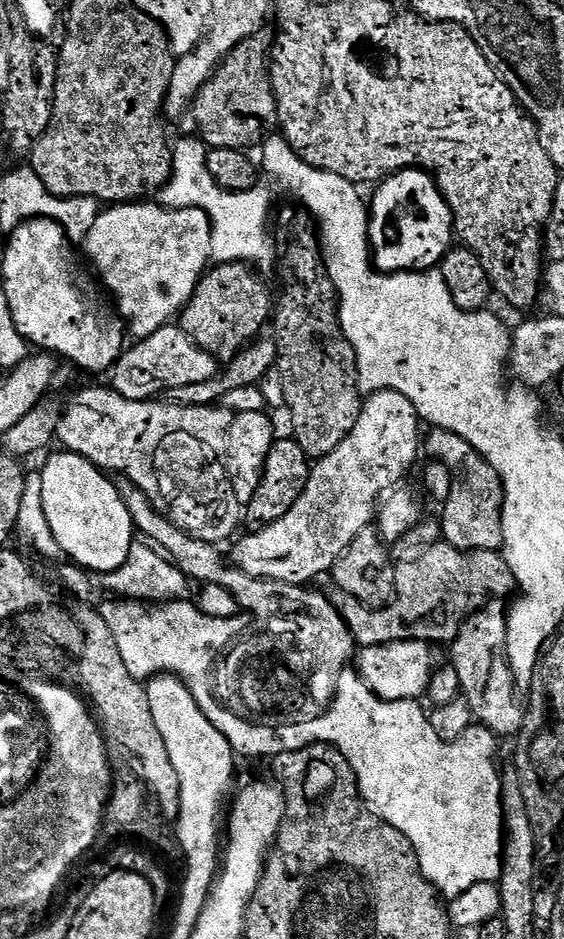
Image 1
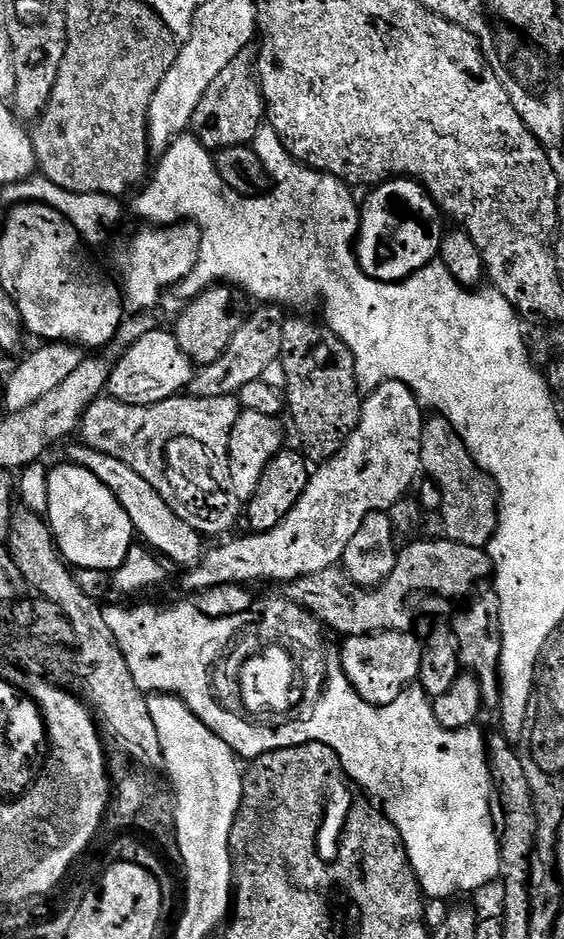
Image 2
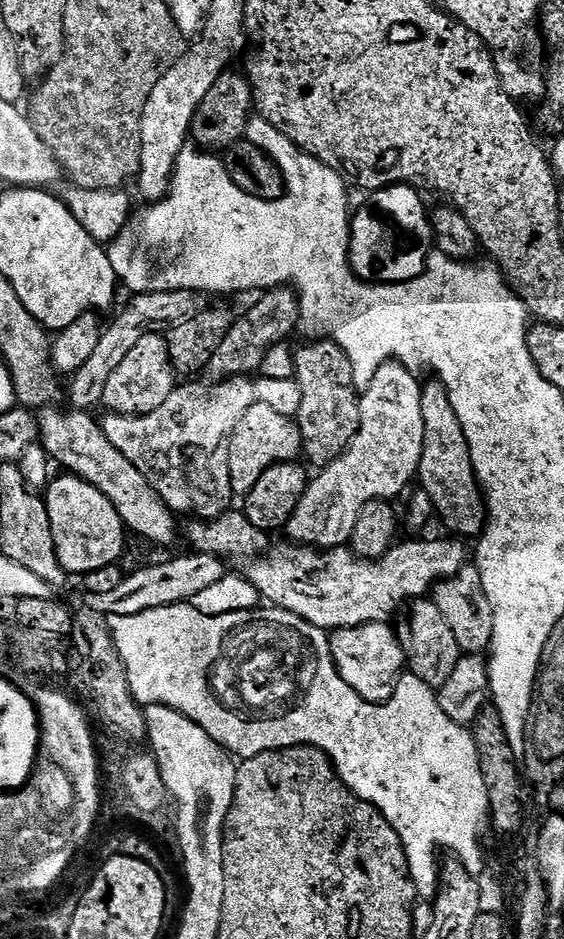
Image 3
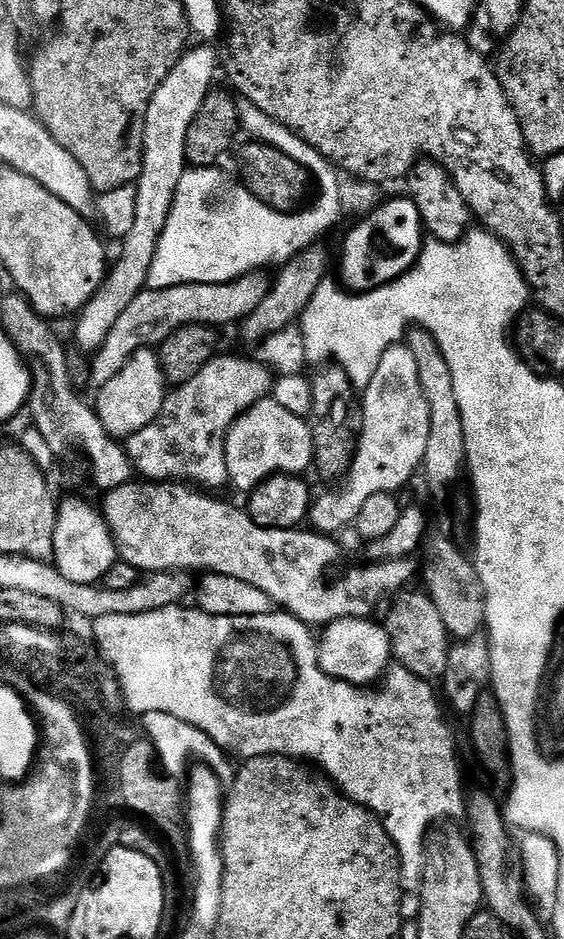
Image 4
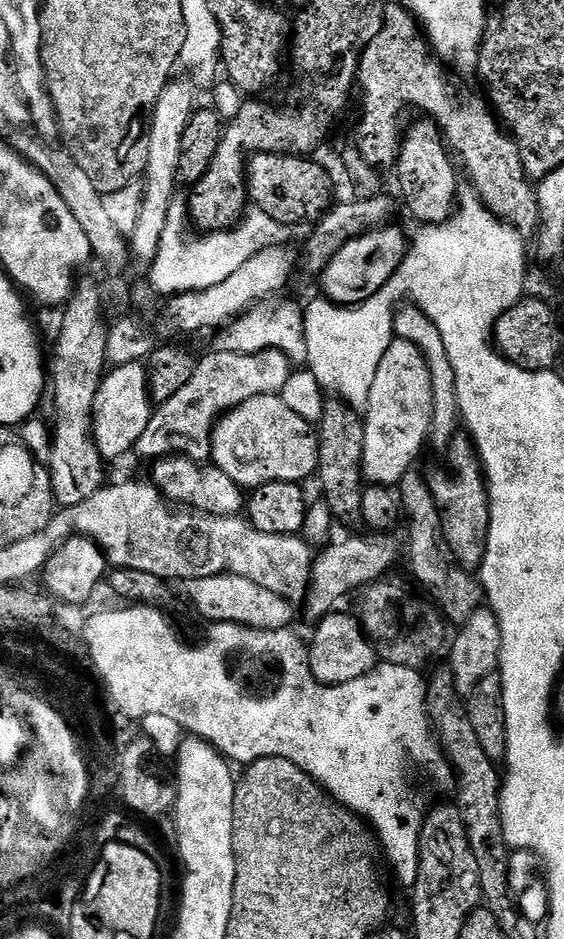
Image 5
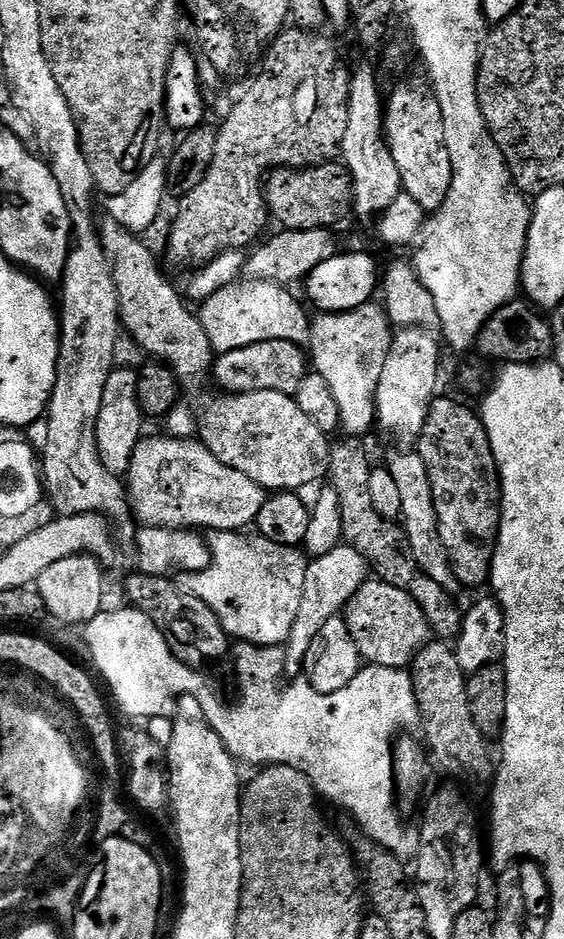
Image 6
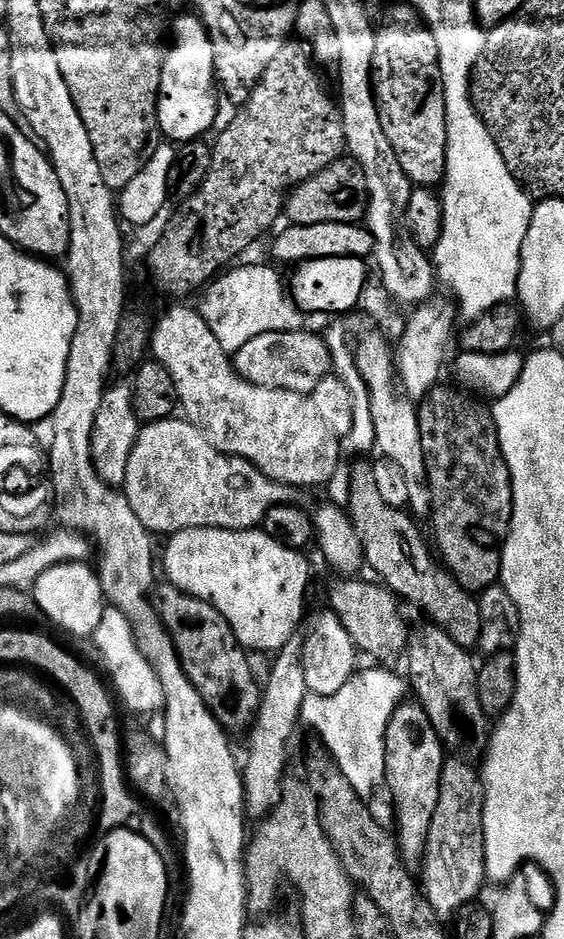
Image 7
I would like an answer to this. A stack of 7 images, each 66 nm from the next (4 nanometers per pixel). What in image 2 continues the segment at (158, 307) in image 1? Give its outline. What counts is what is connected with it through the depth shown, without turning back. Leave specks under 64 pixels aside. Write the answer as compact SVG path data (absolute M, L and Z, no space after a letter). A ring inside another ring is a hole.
M181 222L167 226L144 226L140 233L128 244L124 265L120 272L124 275L122 292L127 303L136 310L152 310L167 288L175 289L189 276L198 262L200 253L200 227L191 222Z

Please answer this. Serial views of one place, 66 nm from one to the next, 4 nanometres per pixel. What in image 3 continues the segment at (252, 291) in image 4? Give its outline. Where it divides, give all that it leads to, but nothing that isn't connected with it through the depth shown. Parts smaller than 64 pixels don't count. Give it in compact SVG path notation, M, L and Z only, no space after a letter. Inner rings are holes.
M145 290L131 297L132 301L117 314L112 320L112 325L105 327L98 342L98 346L94 349L94 354L91 355L82 368L78 369L70 376L72 385L67 385L66 396L70 401L71 407L76 410L92 410L95 404L99 405L104 399L104 387L106 382L110 382L110 374L114 374L114 370L118 370L120 363L126 359L126 354L130 354L130 350L134 350L134 346L141 338L146 338L146 334L158 332L161 334L167 333L168 329L176 324L181 324L186 318L190 318L194 313L200 311L202 307L202 296L199 292L191 292L190 290L174 290L173 292L154 292Z

